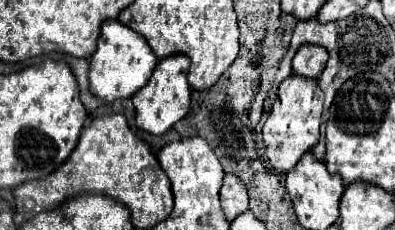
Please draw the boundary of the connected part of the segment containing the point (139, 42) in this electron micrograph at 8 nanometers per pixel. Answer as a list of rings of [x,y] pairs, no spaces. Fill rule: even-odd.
[[[105,20],[97,40],[97,50],[89,58],[89,90],[107,102],[129,98],[151,78],[155,64],[157,56],[149,50],[147,42],[139,34],[117,20]]]

